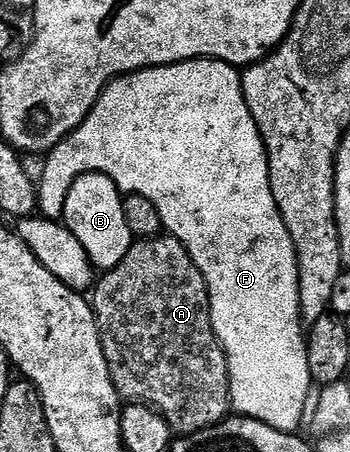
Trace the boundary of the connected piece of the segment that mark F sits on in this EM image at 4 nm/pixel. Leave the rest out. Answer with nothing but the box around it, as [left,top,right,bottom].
[23,60,314,432]

